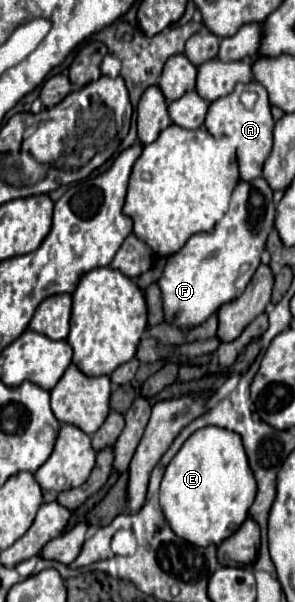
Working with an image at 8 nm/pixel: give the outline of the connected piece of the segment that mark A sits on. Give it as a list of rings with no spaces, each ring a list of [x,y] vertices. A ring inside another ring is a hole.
[[[258,82],[238,84],[238,88],[230,96],[214,100],[208,108],[204,126],[212,136],[224,138],[226,144],[234,148],[234,156],[238,156],[240,166],[240,180],[254,180],[262,176],[262,166],[272,152],[272,130],[274,130],[268,92],[266,88],[262,88],[262,84]],[[240,92],[243,92],[241,98]],[[240,100],[244,106],[240,104]]]

